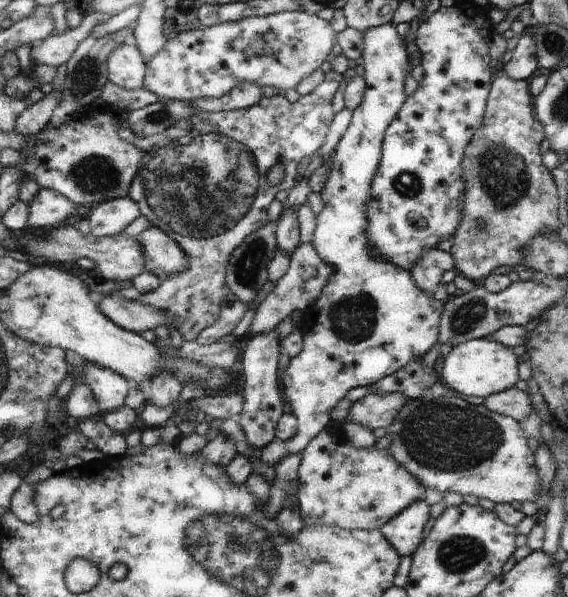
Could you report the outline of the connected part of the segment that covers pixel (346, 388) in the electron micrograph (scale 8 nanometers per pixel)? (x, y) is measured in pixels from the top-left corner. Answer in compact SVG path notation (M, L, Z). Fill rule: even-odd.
M393 21L371 28L363 34L365 47L360 72L367 82L364 100L353 111L351 123L335 147L329 177L320 191L324 208L318 215L312 241L321 259L328 265L330 276L321 297L316 301L317 312L307 313L302 318L303 351L296 358L290 358L281 376L284 395L290 403L291 411L298 419L298 430L293 438L287 441L275 439L263 449L257 471L254 471L246 482L261 505L265 505L270 499L271 484L265 482L265 467L275 469L287 456L302 454L311 441L330 425L331 411L351 389L369 388L384 377L397 373L411 361L425 355L437 343L437 339L440 339L439 327L444 312L444 301L427 297L416 284L412 270L398 268L395 264L384 260L379 253L374 252L372 241L367 233L370 224L368 205L373 196L372 185L382 160L383 142L391 122L406 104L408 98L406 77L411 65L402 35L397 33Z

